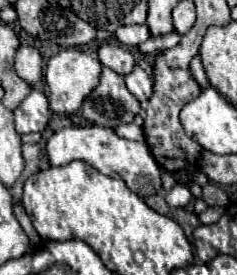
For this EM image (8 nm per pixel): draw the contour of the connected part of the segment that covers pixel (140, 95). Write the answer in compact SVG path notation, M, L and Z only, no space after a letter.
M135 66L133 72L125 76L125 84L137 100L147 100L153 94L153 80L141 66Z

